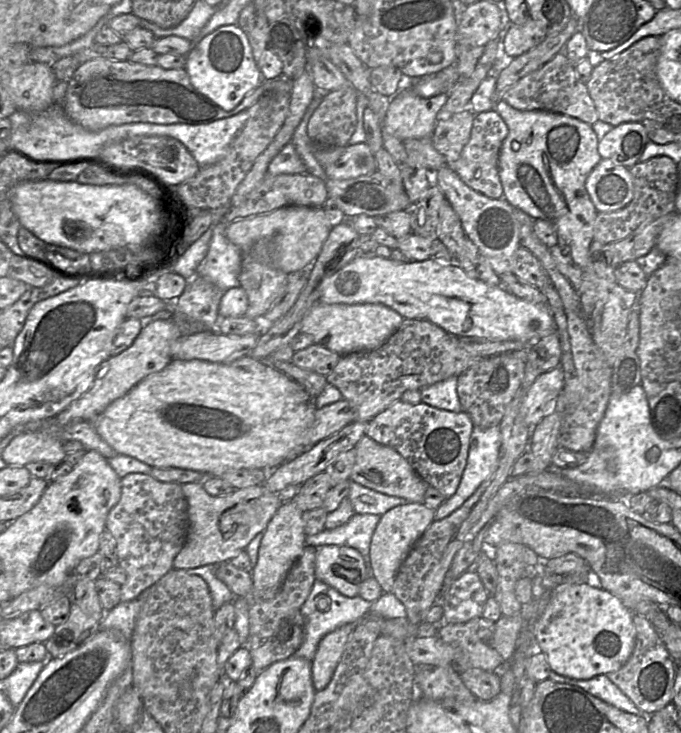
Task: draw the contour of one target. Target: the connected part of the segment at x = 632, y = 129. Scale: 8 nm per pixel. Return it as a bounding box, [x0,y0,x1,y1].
[598,122,650,168]

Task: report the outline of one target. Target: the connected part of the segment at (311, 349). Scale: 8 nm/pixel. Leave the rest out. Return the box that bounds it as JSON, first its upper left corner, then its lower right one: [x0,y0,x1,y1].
[292,343,340,376]

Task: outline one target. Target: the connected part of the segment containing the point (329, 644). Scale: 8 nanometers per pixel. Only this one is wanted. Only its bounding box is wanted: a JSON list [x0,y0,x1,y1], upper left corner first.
[312,623,355,691]

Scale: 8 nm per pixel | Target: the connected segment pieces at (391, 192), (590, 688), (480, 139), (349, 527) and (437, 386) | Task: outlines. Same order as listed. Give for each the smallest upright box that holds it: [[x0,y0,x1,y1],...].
[[326,170,412,218],[549,671,650,717],[447,109,508,199],[306,513,380,577],[421,376,462,412]]

